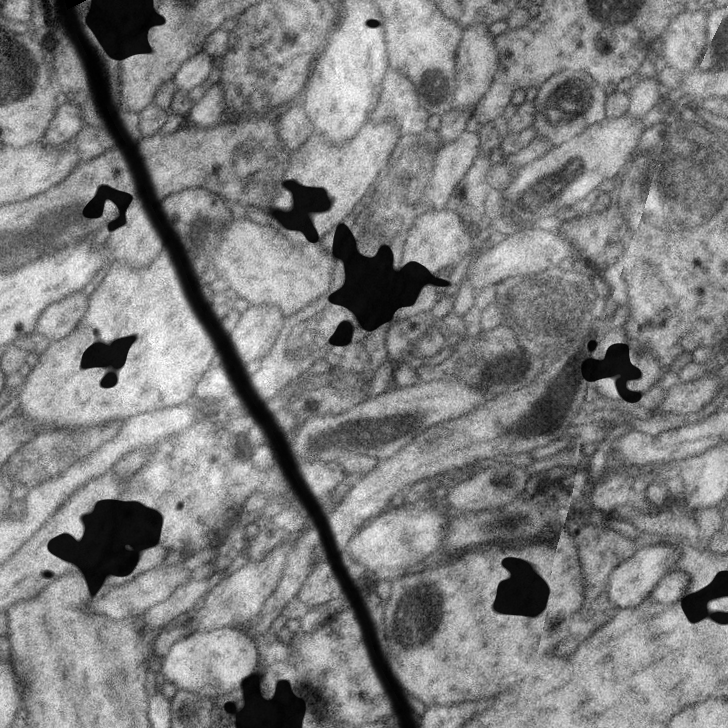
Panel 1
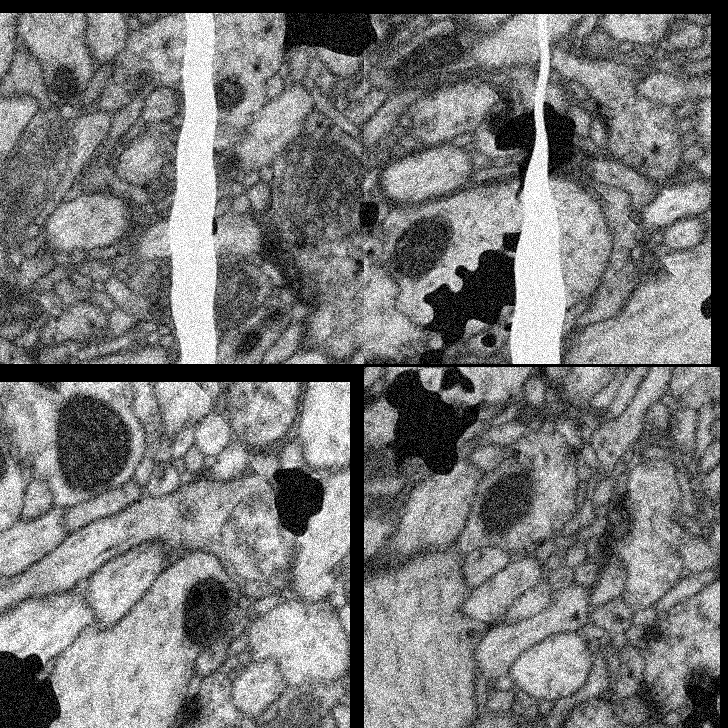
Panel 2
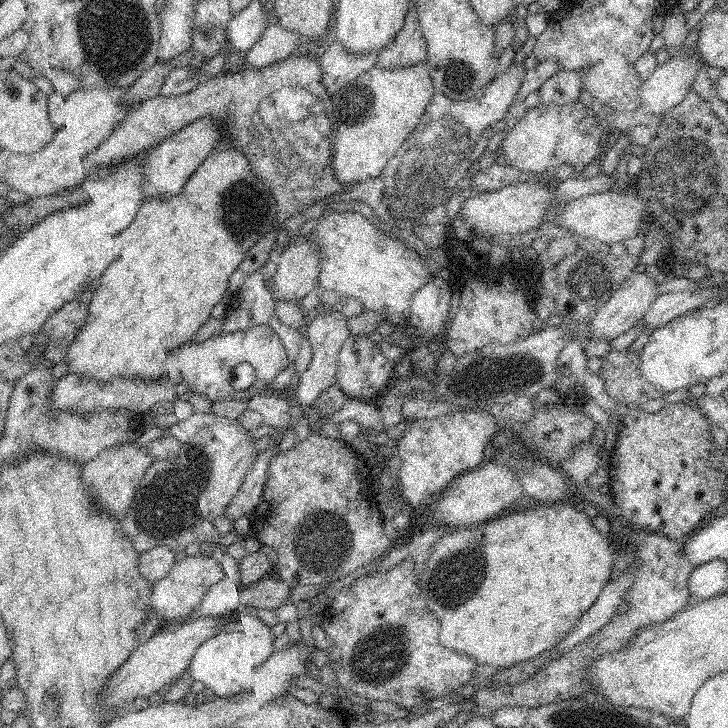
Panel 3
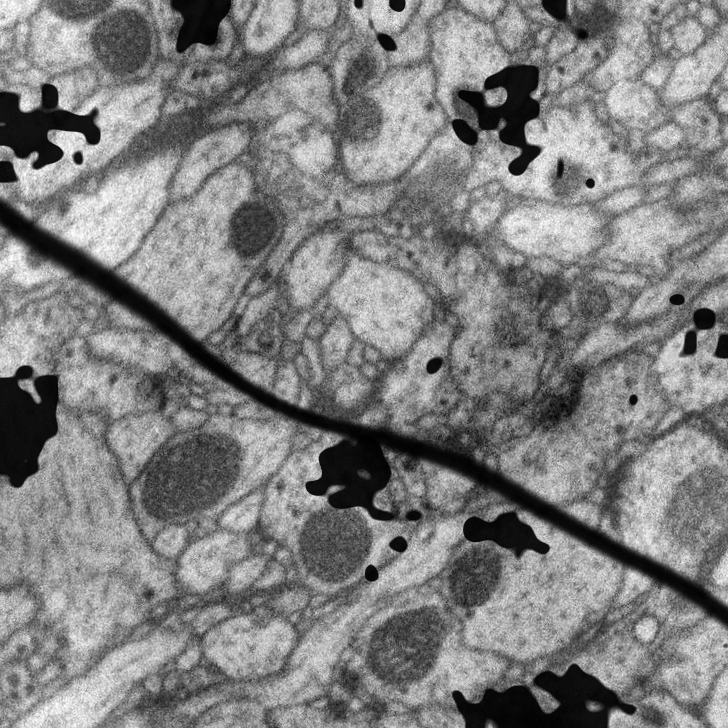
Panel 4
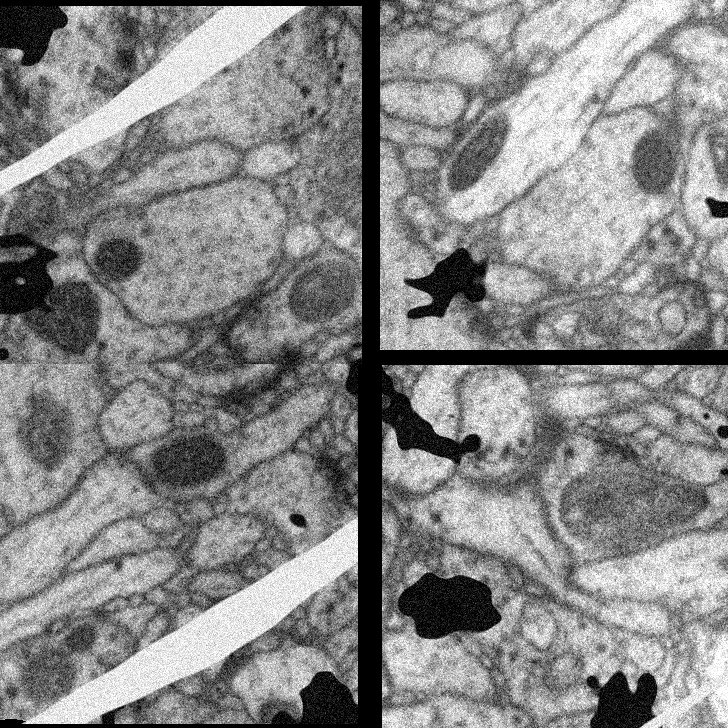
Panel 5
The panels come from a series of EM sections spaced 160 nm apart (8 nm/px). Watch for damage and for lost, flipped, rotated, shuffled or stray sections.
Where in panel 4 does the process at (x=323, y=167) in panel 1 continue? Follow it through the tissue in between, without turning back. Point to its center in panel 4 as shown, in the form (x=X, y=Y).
(x=383, y=133)

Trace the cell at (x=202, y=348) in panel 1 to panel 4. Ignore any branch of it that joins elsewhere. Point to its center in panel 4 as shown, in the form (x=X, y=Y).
(x=182, y=285)

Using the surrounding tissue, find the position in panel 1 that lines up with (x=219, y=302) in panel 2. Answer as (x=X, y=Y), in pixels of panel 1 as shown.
(x=555, y=313)

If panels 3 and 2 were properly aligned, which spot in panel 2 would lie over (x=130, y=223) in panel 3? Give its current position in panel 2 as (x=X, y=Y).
(x=103, y=622)

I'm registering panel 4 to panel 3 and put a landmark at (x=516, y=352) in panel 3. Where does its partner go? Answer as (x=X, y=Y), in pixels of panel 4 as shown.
(x=509, y=380)

